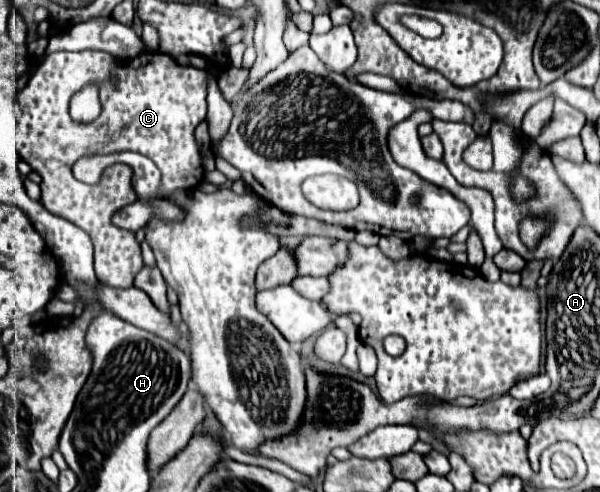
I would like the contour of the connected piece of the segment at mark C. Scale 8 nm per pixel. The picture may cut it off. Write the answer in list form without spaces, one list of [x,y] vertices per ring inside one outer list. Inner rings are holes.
[[[56,51],[46,57],[46,61],[38,67],[38,71],[30,77],[24,91],[18,93],[18,129],[24,135],[26,143],[30,143],[30,153],[24,157],[26,163],[42,175],[42,205],[70,223],[84,229],[92,243],[94,243],[94,269],[100,283],[110,287],[132,287],[134,277],[142,269],[142,253],[140,245],[134,239],[132,231],[114,227],[110,217],[120,207],[134,203],[134,191],[98,191],[96,185],[86,185],[74,179],[72,165],[84,155],[104,155],[116,151],[136,151],[152,161],[156,161],[158,169],[162,171],[162,191],[172,193],[176,189],[194,189],[204,175],[200,151],[194,139],[194,129],[198,123],[206,119],[206,87],[208,87],[208,73],[206,69],[194,67],[180,67],[172,57],[158,53],[158,51],[144,51],[144,55],[126,61],[120,65],[112,59],[106,51]],[[112,71],[118,75],[118,83],[112,85]],[[86,83],[100,83],[100,103],[102,113],[92,123],[78,123],[68,115],[68,103],[72,95],[82,89]]]

